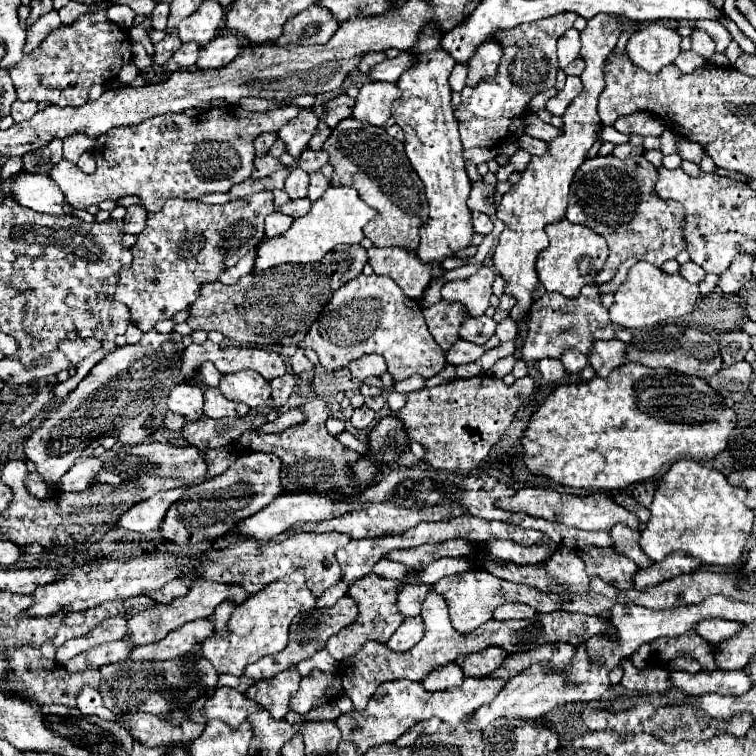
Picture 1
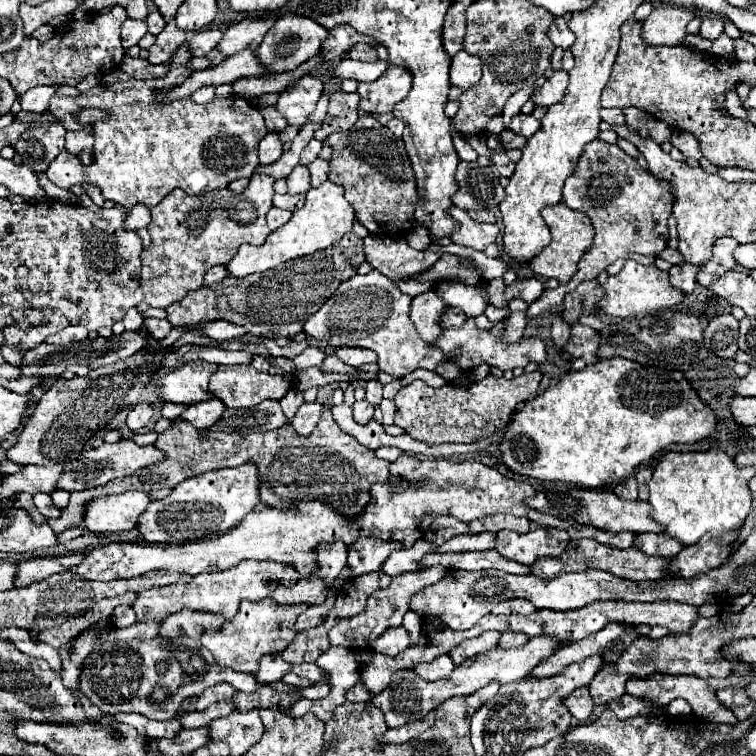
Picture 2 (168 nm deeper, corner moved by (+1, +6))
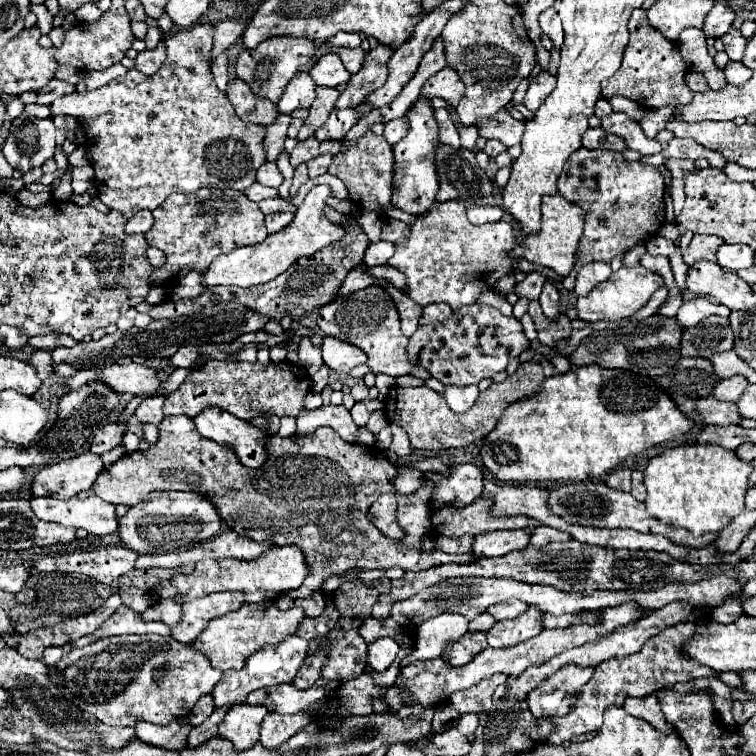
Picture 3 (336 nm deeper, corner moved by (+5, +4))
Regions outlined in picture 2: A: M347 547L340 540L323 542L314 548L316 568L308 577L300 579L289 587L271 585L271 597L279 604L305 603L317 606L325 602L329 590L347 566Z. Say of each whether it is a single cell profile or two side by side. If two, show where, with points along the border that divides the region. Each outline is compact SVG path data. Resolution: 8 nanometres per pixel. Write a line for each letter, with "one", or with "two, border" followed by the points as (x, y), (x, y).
A: one

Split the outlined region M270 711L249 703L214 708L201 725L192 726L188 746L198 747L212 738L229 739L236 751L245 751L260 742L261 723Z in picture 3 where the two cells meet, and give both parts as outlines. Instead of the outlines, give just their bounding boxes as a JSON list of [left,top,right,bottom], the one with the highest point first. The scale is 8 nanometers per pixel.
[[218,704,269,751],[188,704,232,748]]

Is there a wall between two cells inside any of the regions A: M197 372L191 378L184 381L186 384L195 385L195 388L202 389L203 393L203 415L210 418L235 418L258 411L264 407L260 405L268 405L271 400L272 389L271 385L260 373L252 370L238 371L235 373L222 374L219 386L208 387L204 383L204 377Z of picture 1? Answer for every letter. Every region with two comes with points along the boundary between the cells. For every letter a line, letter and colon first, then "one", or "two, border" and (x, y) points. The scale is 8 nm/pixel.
A: two, border (216, 388), (227, 400), (242, 402), (251, 411)

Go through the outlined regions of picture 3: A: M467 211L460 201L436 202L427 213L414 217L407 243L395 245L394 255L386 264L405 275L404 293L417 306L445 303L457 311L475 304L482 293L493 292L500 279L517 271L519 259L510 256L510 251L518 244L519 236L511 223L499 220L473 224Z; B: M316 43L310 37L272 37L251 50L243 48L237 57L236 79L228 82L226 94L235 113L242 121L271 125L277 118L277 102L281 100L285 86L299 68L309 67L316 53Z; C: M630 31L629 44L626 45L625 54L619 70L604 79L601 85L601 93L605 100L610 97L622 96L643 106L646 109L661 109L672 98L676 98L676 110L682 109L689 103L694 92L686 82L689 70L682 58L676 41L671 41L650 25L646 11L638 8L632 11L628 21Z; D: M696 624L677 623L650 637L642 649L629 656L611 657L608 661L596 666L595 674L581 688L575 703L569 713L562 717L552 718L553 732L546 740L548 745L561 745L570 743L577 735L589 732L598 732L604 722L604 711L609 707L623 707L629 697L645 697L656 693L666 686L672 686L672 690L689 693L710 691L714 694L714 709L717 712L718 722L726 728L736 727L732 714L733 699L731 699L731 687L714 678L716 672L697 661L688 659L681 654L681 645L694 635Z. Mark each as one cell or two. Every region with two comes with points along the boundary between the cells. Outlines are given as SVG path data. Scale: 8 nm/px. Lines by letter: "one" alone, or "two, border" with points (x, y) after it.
A: one
B: two, border (237, 78), (240, 78), (257, 97), (266, 98), (275, 104)
C: one
D: two, border (713, 678), (703, 676), (687, 682), (676, 683), (672, 686)

